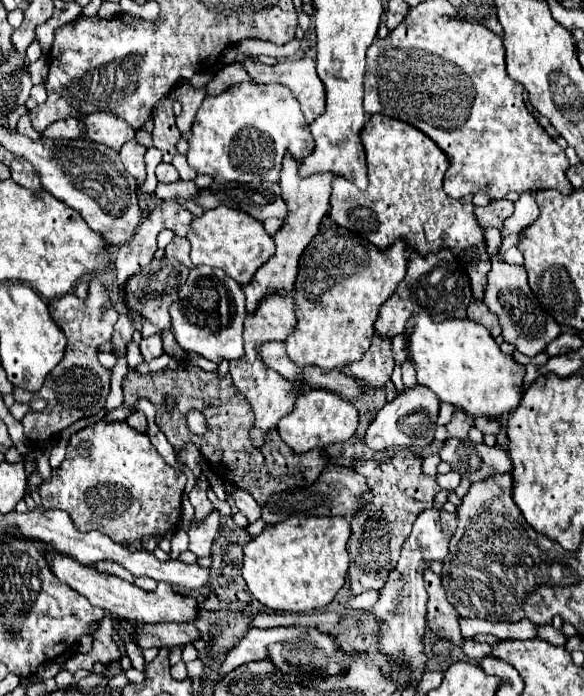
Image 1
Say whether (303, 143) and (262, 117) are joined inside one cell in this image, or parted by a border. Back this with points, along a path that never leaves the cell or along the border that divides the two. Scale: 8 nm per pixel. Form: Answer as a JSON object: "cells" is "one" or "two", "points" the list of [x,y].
{"cells":"one","points":[[287,124]]}

